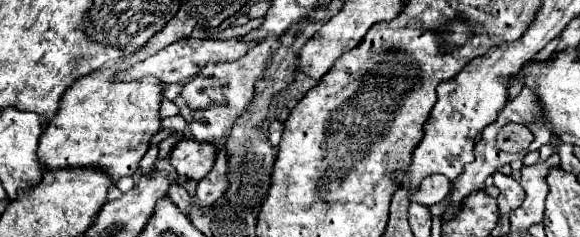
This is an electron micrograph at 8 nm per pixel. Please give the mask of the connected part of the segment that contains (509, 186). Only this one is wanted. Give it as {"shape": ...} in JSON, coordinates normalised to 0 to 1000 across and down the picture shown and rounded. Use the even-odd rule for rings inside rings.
{"shape":[[[864,722],[850,730],[850,772],[853,789],[860,789],[864,823],[857,831],[857,865],[860,865],[860,907],[878,907],[884,882],[891,882],[891,865],[898,865],[905,814],[898,797],[898,781],[881,747],[881,738],[867,738]]]}

